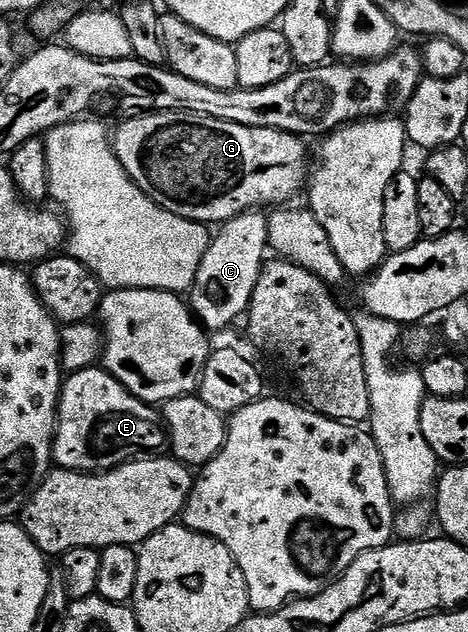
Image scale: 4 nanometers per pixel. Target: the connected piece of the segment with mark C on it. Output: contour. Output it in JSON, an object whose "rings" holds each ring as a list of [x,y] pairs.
{"rings":[[[262,211],[243,212],[218,225],[211,245],[205,250],[205,258],[201,258],[201,266],[197,266],[189,293],[189,307],[204,329],[219,332],[251,307],[253,290],[268,252],[267,216]]]}

